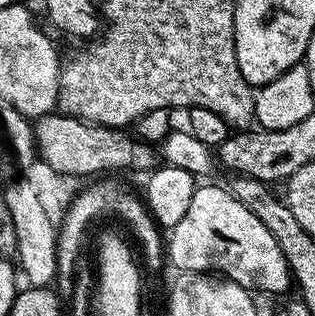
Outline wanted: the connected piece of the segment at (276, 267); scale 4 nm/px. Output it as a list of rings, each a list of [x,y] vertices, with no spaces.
[[[197,186],[194,197],[190,197],[190,209],[178,225],[170,228],[167,260],[180,273],[198,271],[215,273],[242,285],[247,291],[284,291],[290,287],[288,262],[280,248],[280,242],[250,213],[242,201],[232,196],[231,190],[220,187]]]

